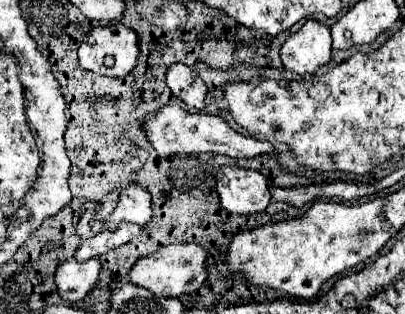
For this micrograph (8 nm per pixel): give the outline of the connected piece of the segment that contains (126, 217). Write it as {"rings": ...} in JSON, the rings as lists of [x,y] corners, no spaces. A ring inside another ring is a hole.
{"rings":[[[129,186],[121,192],[119,204],[113,210],[113,214],[105,220],[105,230],[113,230],[121,222],[131,222],[131,224],[147,224],[151,220],[151,196],[147,190],[139,186]]]}

